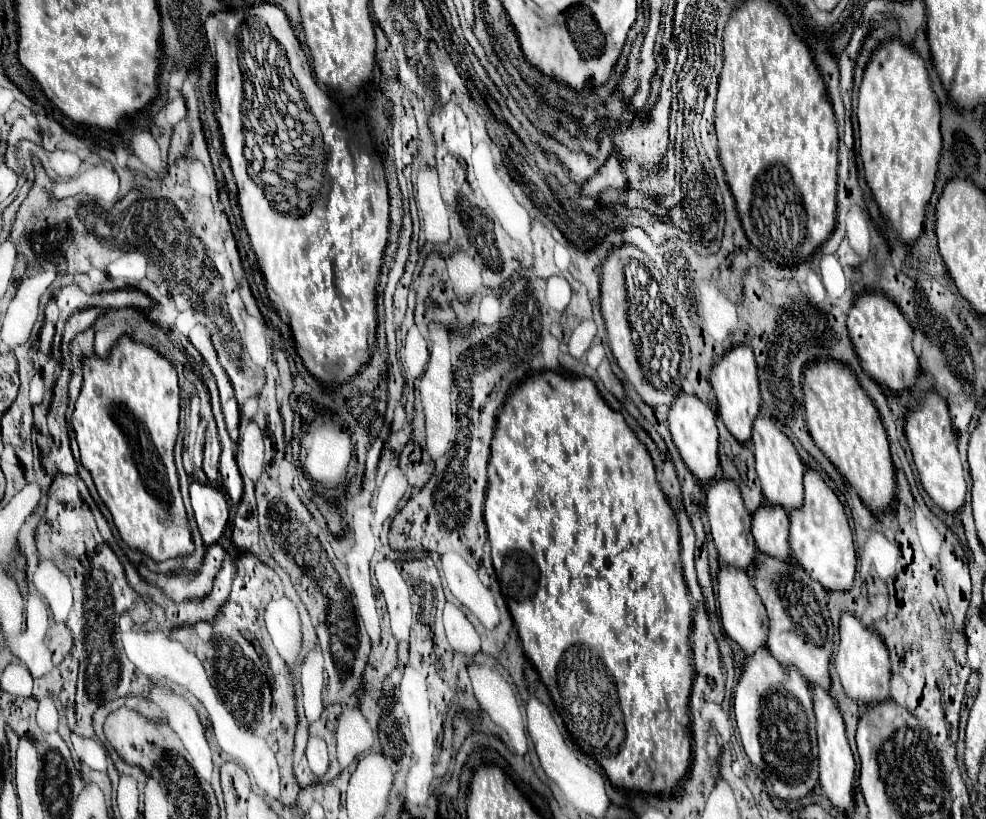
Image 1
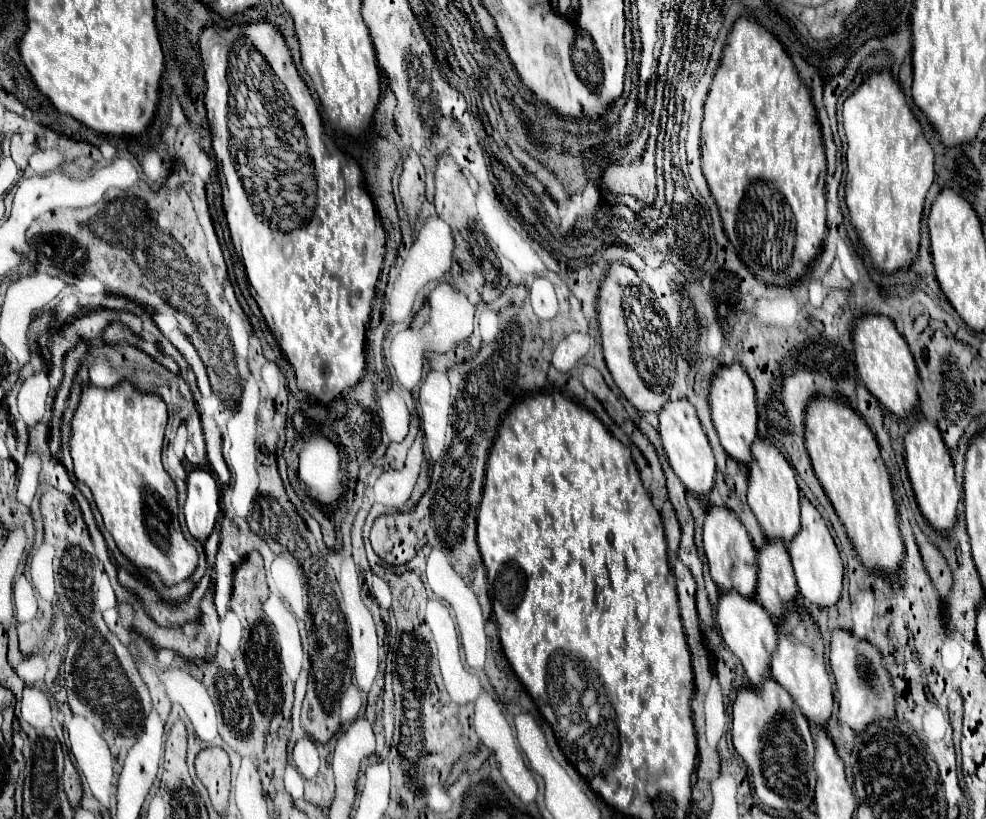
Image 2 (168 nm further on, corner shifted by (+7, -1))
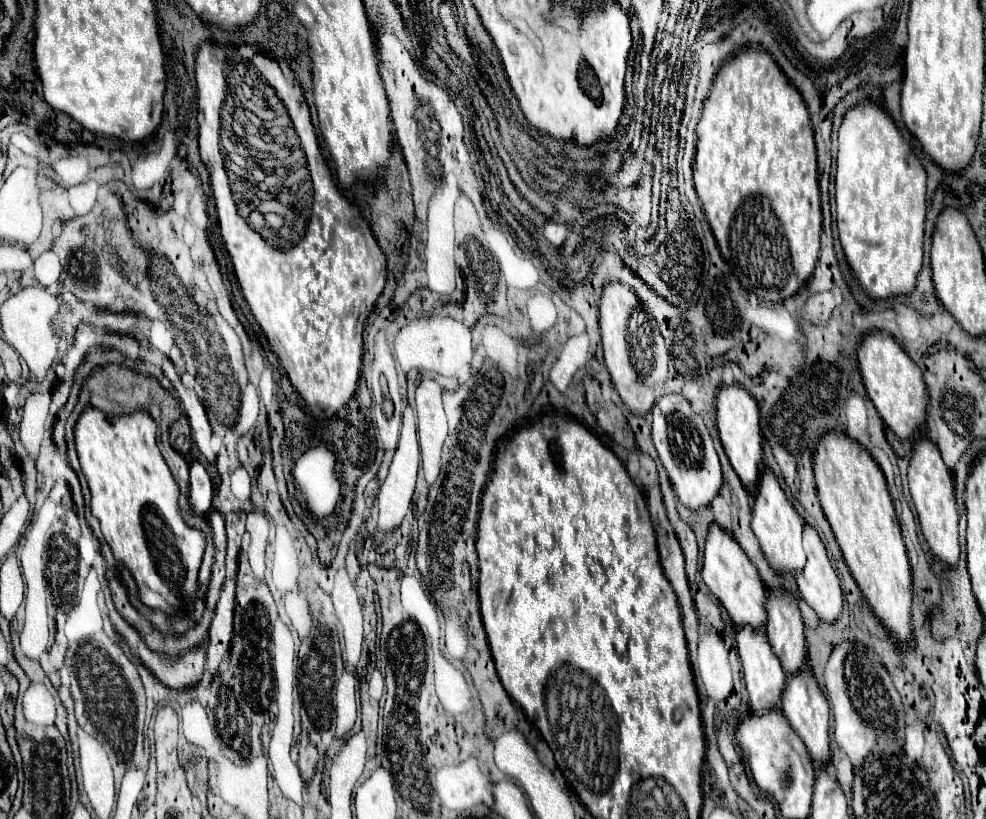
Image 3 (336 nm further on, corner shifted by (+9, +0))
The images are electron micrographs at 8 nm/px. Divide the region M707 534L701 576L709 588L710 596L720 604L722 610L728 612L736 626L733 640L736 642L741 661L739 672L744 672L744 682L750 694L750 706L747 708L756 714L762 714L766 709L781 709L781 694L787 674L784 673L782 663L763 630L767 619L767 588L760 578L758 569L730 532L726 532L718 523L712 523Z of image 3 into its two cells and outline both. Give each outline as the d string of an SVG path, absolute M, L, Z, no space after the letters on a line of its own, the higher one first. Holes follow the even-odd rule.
M718 523L710 524L704 549L704 565L701 576L709 594L722 610L726 610L735 626L748 624L755 629L763 629L766 625L767 588L760 578L758 569L745 554L738 540L734 540L730 532L726 532Z
M745 624L735 627L733 640L741 661L740 674L744 672L744 682L750 694L750 706L748 710L756 714L762 714L766 709L781 709L781 694L786 683L787 674L784 673L780 659L774 653L770 641L763 629L755 629Z

